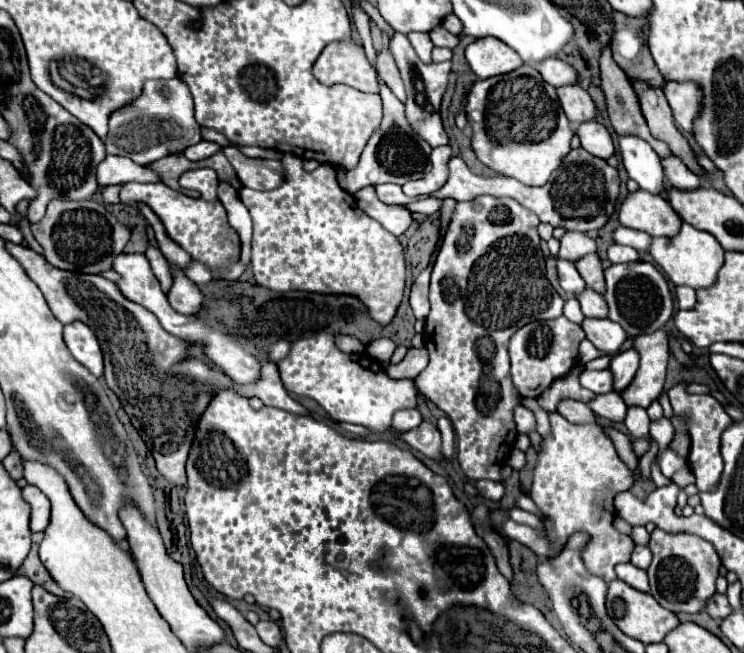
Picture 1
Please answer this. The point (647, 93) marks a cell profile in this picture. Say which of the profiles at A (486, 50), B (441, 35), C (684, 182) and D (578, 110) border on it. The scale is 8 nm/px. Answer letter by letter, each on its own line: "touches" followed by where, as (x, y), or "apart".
A: apart
B: apart
C: touches (687, 166)
D: apart

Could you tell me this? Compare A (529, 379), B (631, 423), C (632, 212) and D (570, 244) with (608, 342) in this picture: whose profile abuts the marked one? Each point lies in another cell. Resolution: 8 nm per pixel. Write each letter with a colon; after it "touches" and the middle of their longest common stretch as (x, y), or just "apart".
A: touches (583, 330)
B: apart
C: apart
D: apart

